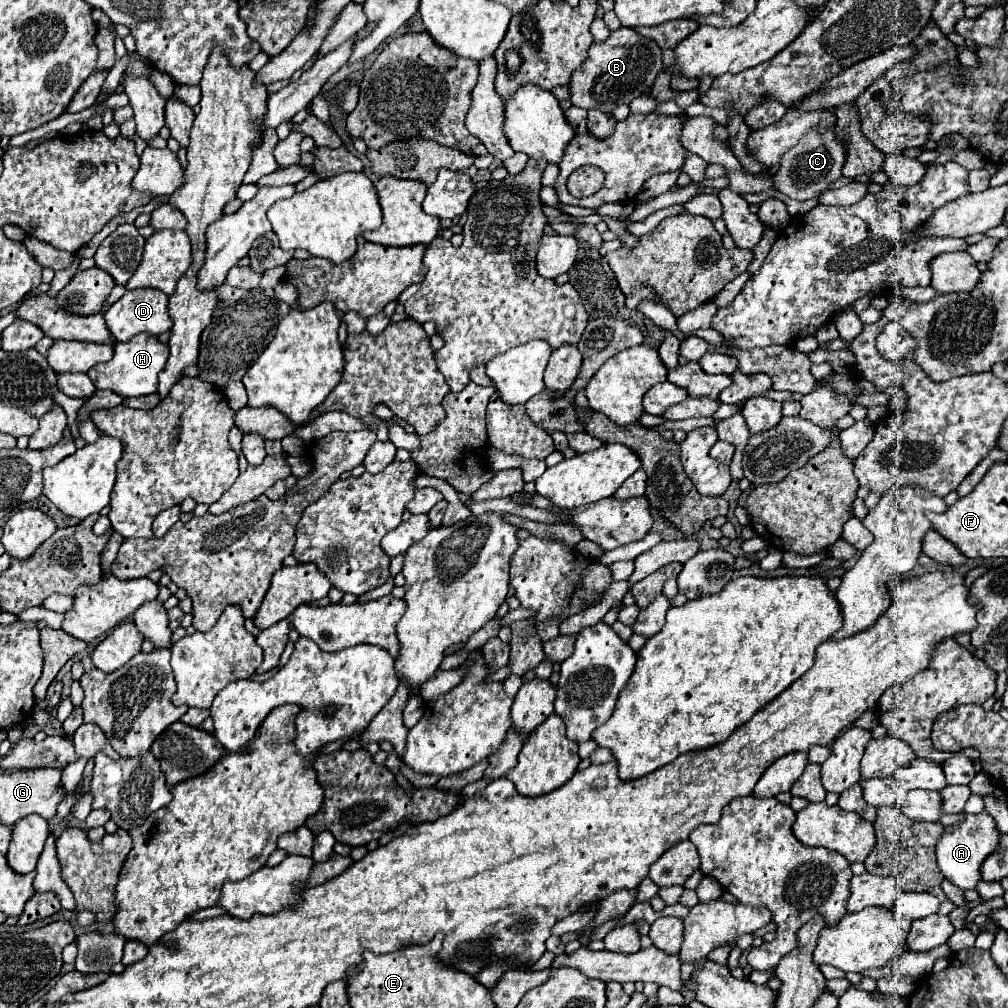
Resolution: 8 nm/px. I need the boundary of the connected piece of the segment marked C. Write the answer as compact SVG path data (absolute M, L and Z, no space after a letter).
M832 130L822 136L816 132L808 132L788 154L784 154L782 166L774 176L776 188L794 200L814 198L820 192L824 192L830 182L834 182L842 176L840 170L844 166L844 160L846 160L844 144L840 140L836 140Z

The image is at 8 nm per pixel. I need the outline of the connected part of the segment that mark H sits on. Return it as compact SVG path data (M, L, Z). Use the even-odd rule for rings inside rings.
M138 334L130 342L114 344L114 358L108 362L100 362L90 368L88 376L96 384L98 390L112 390L120 396L144 396L152 394L158 388L158 374L164 370L168 358L168 346L158 342L156 336Z

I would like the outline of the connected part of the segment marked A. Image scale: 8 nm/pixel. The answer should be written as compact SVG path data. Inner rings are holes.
M988 812L982 814L966 814L968 818L956 826L948 826L936 846L940 872L958 888L974 890L978 882L982 882L982 862L1000 846L1000 832L996 828L994 818Z

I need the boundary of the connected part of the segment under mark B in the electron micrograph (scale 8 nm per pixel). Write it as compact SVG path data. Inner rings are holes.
M620 28L616 32L610 34L610 38L602 44L592 44L588 50L588 60L584 62L584 66L580 66L580 70L576 70L572 74L572 104L584 110L604 110L604 112L612 112L622 100L634 100L636 96L642 96L644 92L650 90L650 84L654 82L654 78L662 72L662 50L658 48L658 44L650 38L640 36L636 30L632 28Z

